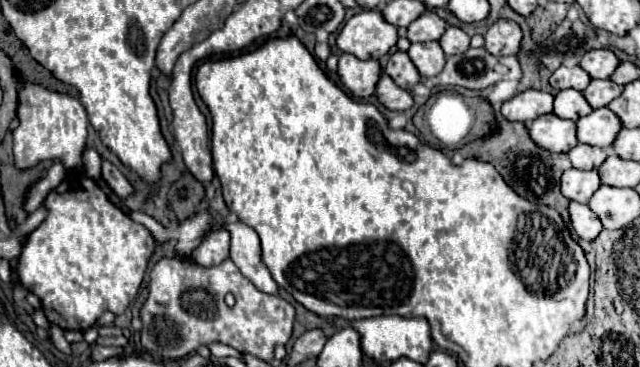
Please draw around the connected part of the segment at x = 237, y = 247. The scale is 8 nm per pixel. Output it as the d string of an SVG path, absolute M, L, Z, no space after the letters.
M242 222L222 224L222 228L230 232L230 260L240 268L246 278L256 284L256 288L268 294L276 294L278 284L274 282L266 264L260 258L258 234Z

